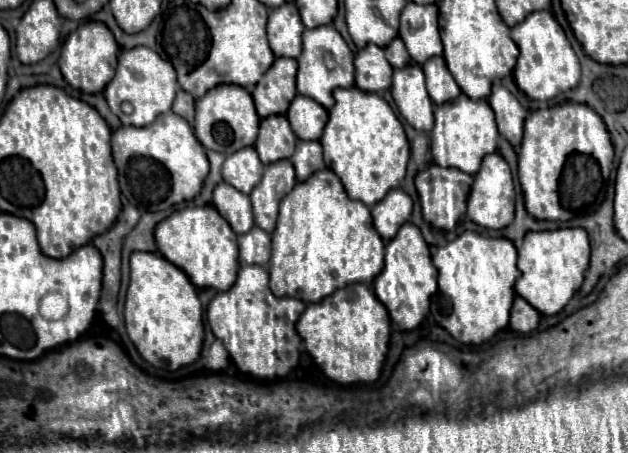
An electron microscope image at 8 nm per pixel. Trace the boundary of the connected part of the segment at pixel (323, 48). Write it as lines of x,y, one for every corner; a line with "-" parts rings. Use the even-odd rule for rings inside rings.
322,26
322,28
312,28
306,30
302,34
304,40
304,48
302,48
302,56
298,58
298,94
308,96
312,100
316,100
318,104
322,104
326,110
330,110
334,106
334,98
332,98
332,90
334,88
352,88
354,86
354,54
348,48
348,44
344,42
344,38
338,34
338,30
334,26
-
330,52
338,64
336,70
328,70
322,62
324,54

